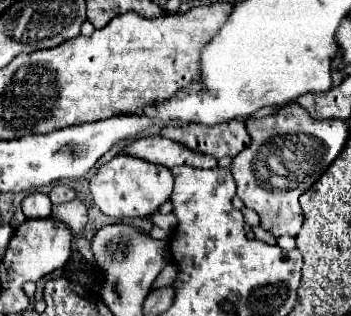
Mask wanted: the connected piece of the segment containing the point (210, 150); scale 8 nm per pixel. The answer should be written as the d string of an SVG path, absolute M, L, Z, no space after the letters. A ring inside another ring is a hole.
M239 120L219 126L203 126L203 124L167 126L163 130L163 136L173 138L201 154L215 156L217 160L223 156L233 158L251 144L251 136L247 134L245 124Z

